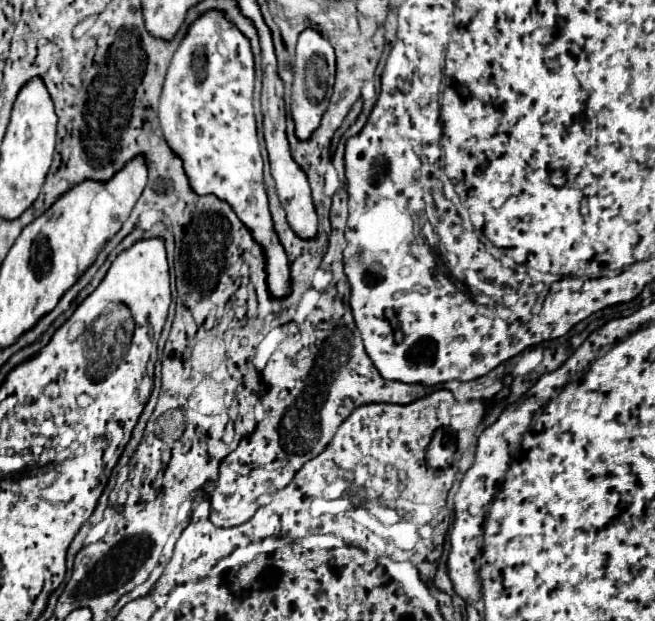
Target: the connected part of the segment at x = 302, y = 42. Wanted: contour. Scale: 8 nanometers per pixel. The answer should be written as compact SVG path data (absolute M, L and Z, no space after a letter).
M307 27L297 41L297 51L295 51L295 65L293 65L293 95L291 95L291 115L295 121L295 133L299 139L307 139L315 127L319 125L331 93L333 93L333 81L335 81L335 49L331 43L315 29Z

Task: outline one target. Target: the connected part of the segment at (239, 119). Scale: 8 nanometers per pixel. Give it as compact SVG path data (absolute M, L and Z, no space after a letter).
M209 9L193 21L187 29L179 49L175 51L167 77L163 83L163 93L159 101L159 121L165 133L169 147L183 155L187 177L191 179L191 187L197 195L217 195L219 199L227 199L239 219L251 229L255 241L261 243L267 255L267 285L273 297L285 297L289 293L289 263L287 255L273 231L273 221L267 205L267 195L263 187L263 157L261 157L258 138L263 135L263 115L260 99L253 99L255 82L254 57L251 53L249 39L237 29L237 25L225 19L225 13L219 9Z

